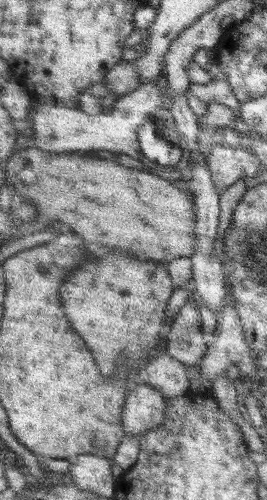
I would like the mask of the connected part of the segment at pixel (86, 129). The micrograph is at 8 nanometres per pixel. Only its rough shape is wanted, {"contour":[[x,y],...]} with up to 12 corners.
{"contour":[[162,77],[109,114],[59,104],[30,111],[42,151],[124,153],[142,164],[138,130],[172,124]]}

